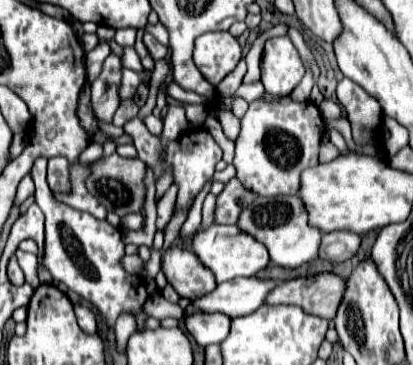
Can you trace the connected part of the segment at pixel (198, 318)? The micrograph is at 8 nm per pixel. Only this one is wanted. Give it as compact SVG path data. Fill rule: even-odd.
M195 313L185 319L187 331L201 347L211 343L223 343L231 329L231 317L221 313Z

